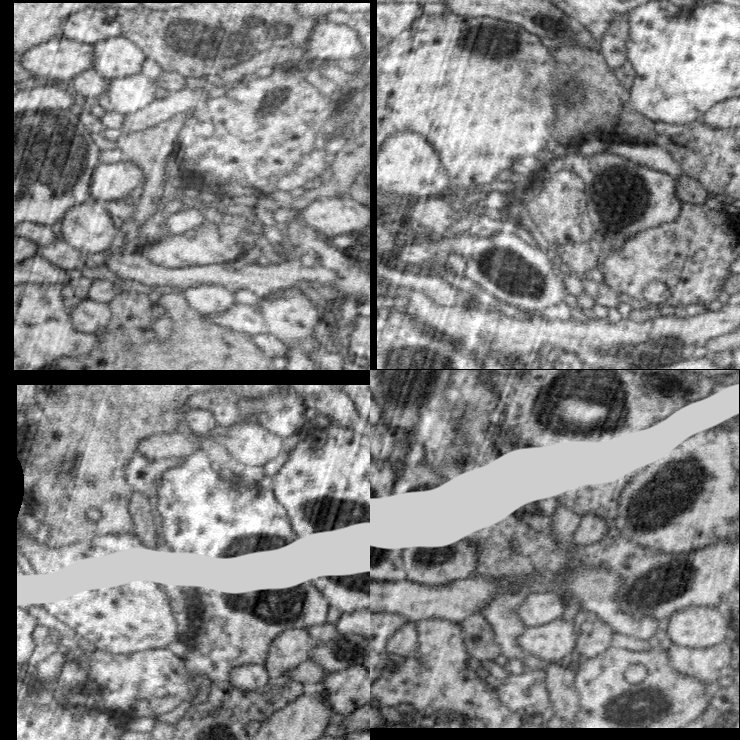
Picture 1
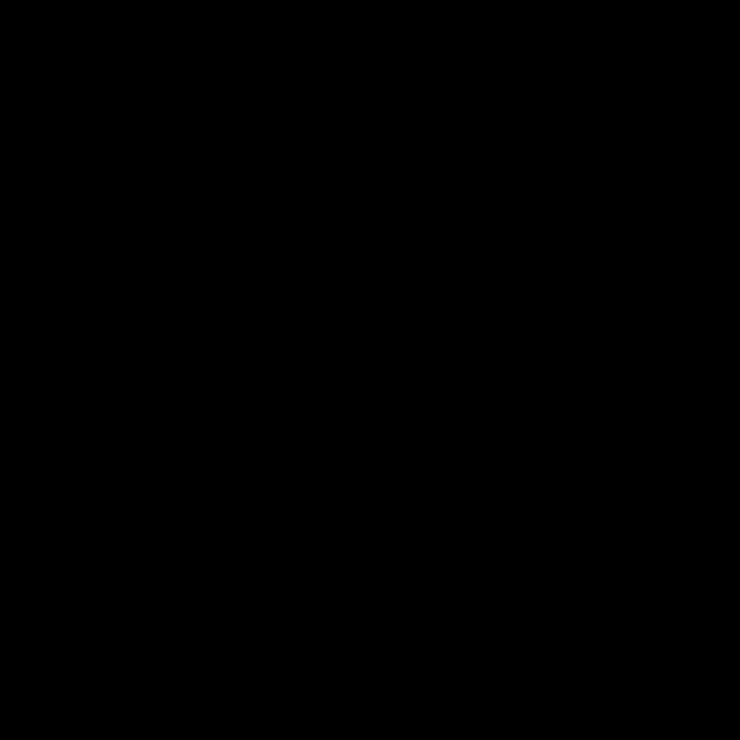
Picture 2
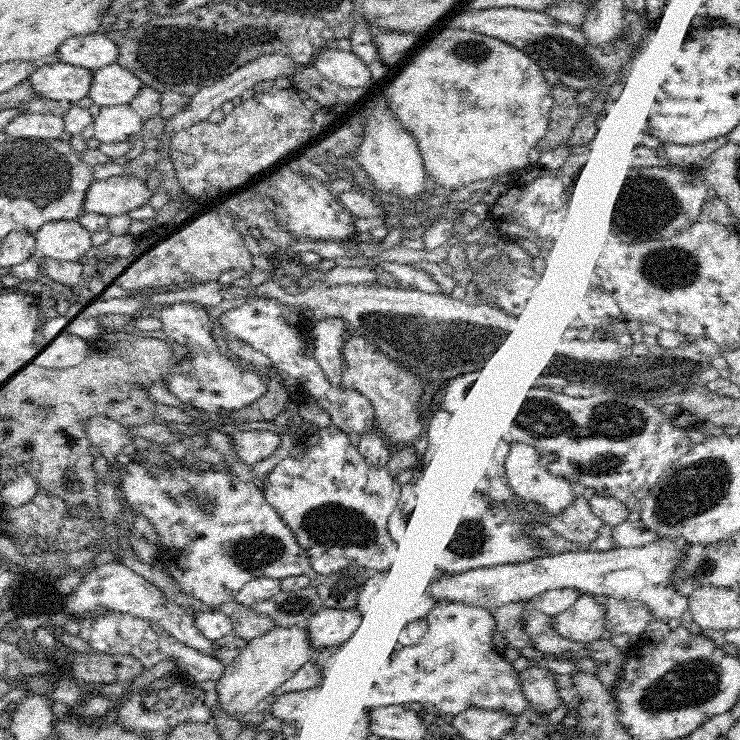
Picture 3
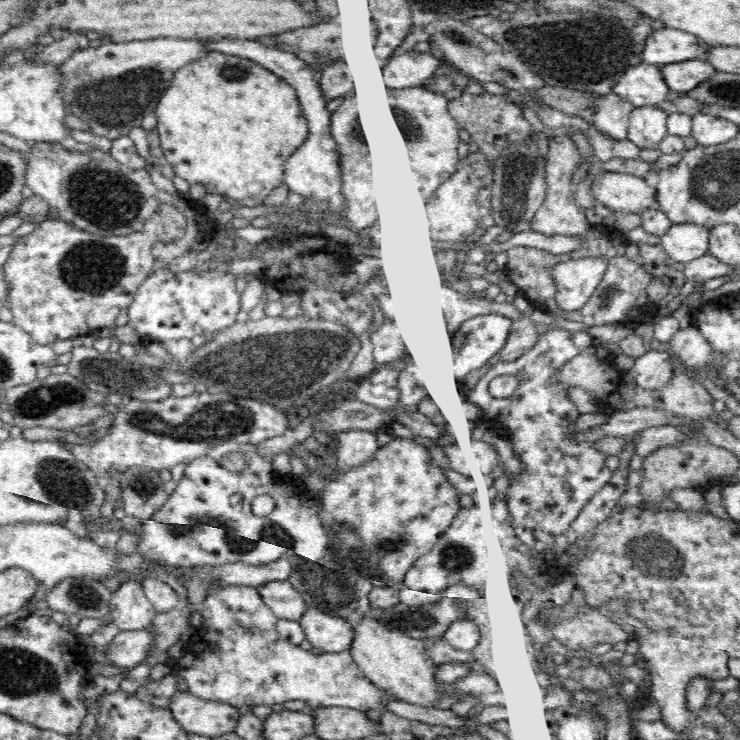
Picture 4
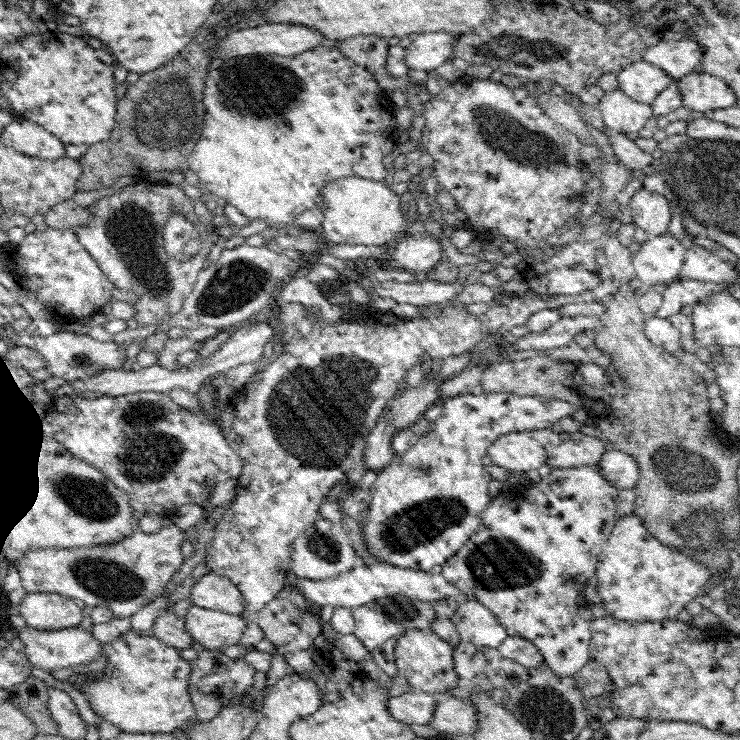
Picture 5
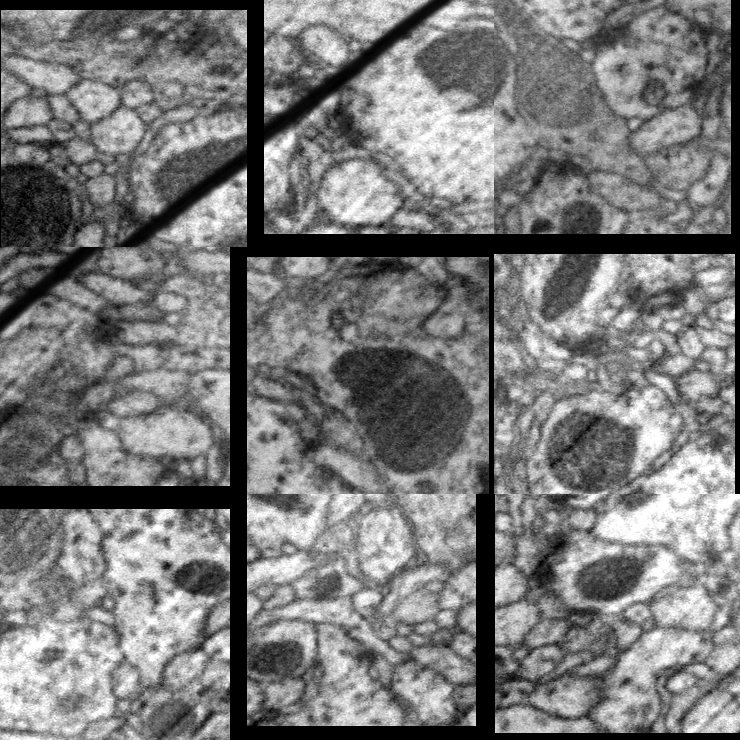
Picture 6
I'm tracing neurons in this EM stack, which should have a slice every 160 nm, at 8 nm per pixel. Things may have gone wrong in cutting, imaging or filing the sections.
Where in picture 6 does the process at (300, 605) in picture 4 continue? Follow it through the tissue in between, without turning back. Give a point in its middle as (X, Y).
(340, 611)

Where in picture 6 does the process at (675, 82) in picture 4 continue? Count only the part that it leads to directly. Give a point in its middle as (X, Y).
(29, 112)

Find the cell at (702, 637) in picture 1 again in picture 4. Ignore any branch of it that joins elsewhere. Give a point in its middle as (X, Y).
(4, 592)

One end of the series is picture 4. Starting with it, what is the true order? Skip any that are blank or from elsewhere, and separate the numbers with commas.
4, 3, 1, 5, 6

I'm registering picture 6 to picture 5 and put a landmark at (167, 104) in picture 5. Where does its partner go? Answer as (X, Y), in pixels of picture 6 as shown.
(554, 80)

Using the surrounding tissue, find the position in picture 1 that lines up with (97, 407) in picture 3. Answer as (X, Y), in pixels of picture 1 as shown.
(140, 420)

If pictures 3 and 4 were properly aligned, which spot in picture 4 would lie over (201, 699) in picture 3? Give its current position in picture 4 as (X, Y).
(479, 715)

